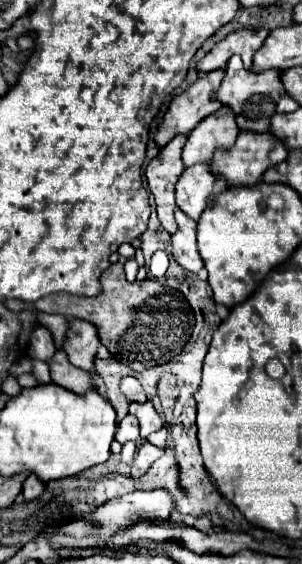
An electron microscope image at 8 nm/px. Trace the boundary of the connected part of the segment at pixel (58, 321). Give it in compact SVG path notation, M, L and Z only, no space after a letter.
M37 312L36 322L45 325L51 331L56 350L63 349L65 334L68 330L66 318L60 315Z

